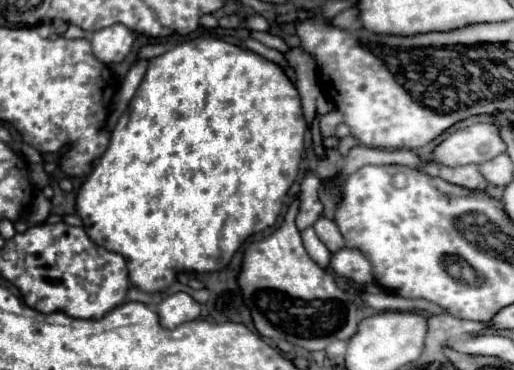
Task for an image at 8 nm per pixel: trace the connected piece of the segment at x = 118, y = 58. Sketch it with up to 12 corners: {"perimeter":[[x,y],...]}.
{"perimeter":[[114,23],[92,35],[94,57],[122,63],[134,33]]}

